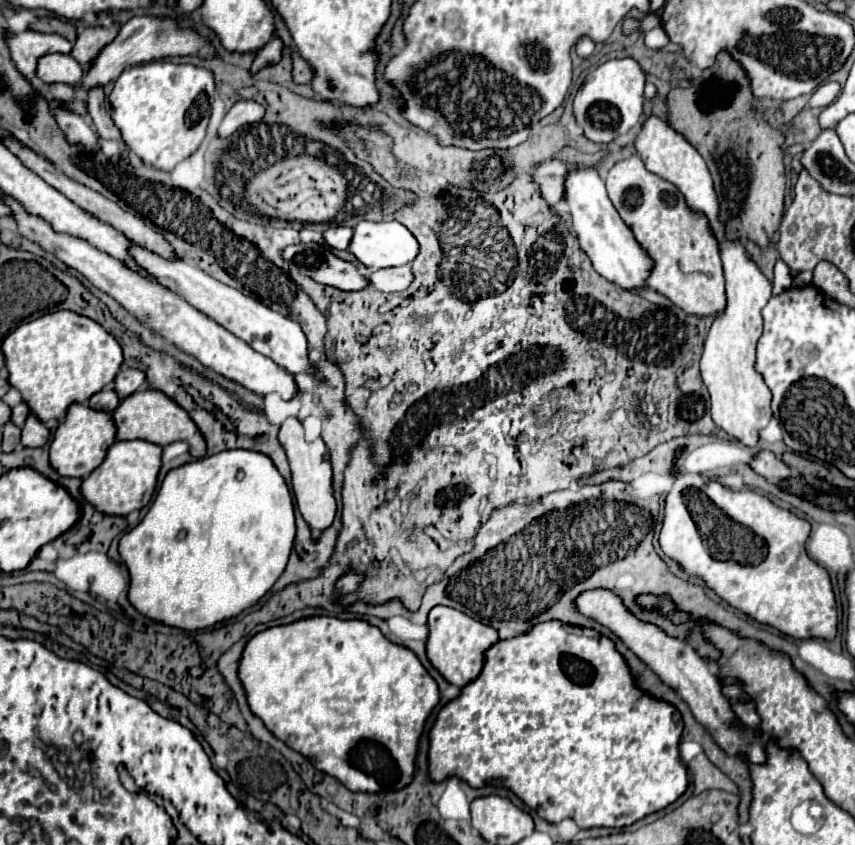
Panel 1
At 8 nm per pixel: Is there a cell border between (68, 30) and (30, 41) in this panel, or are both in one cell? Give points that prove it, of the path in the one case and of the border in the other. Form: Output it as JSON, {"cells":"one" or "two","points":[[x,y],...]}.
{"cells":"two","points":[[29,29],[34,30],[35,32],[59,34],[59,36],[63,36],[63,38],[66,38],[67,40],[69,40],[69,42],[72,43]]}

